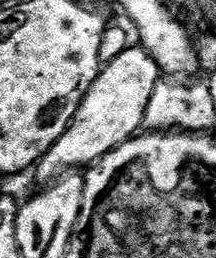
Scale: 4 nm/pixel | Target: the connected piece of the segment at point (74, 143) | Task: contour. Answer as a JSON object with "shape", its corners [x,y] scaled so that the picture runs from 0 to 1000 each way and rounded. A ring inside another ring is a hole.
{"shape":[[[644,178],[588,186],[528,225],[528,240],[477,252],[287,535],[269,535],[269,550],[250,550],[185,632],[162,640],[157,671],[176,694],[204,698],[185,705],[236,705],[319,659],[403,655],[509,597],[509,581],[634,523],[667,496],[694,364],[713,364],[713,333],[731,333],[745,302],[731,240],[713,240],[685,198]]]}

